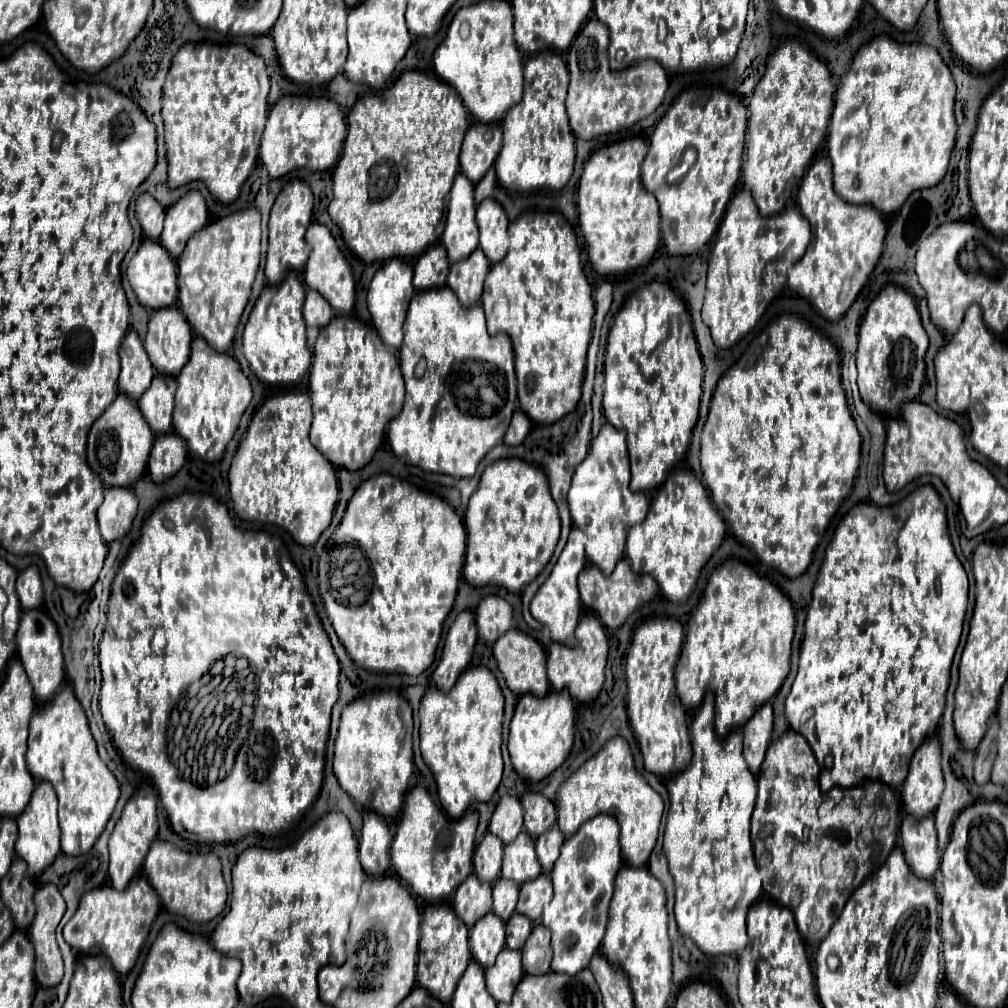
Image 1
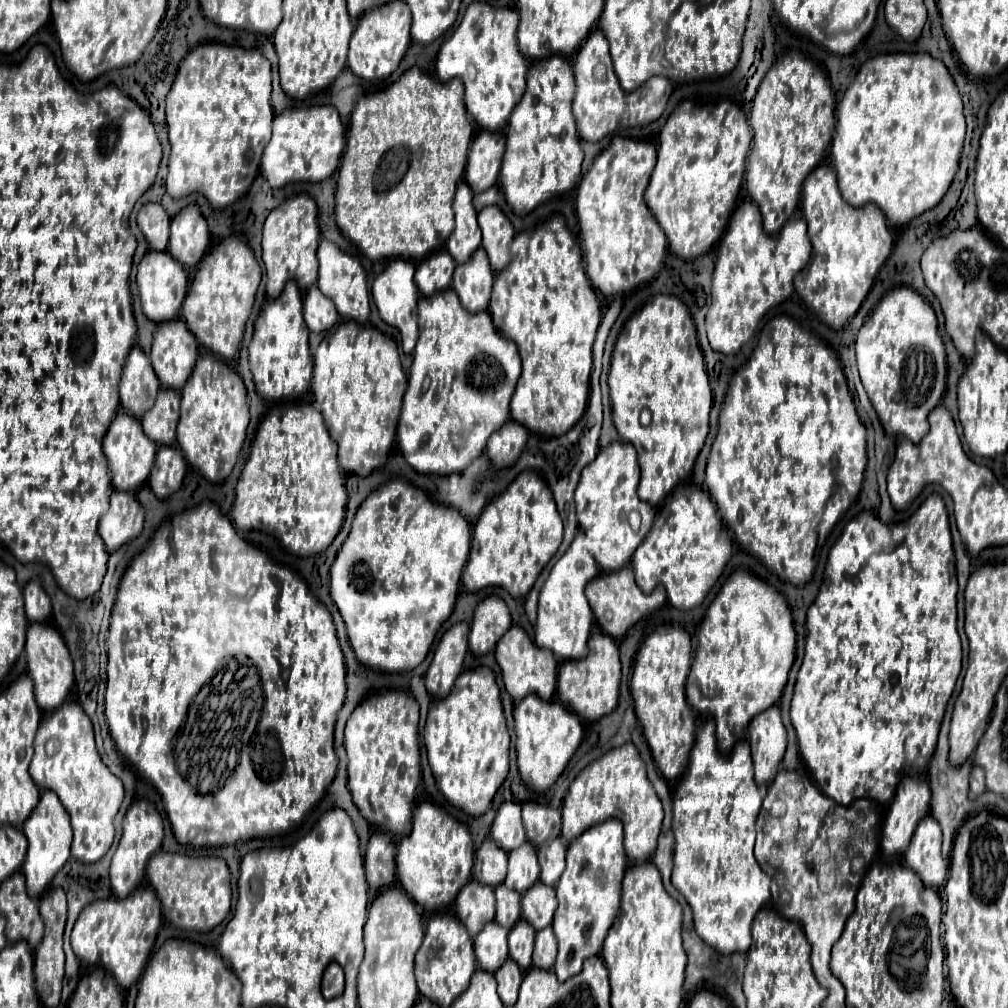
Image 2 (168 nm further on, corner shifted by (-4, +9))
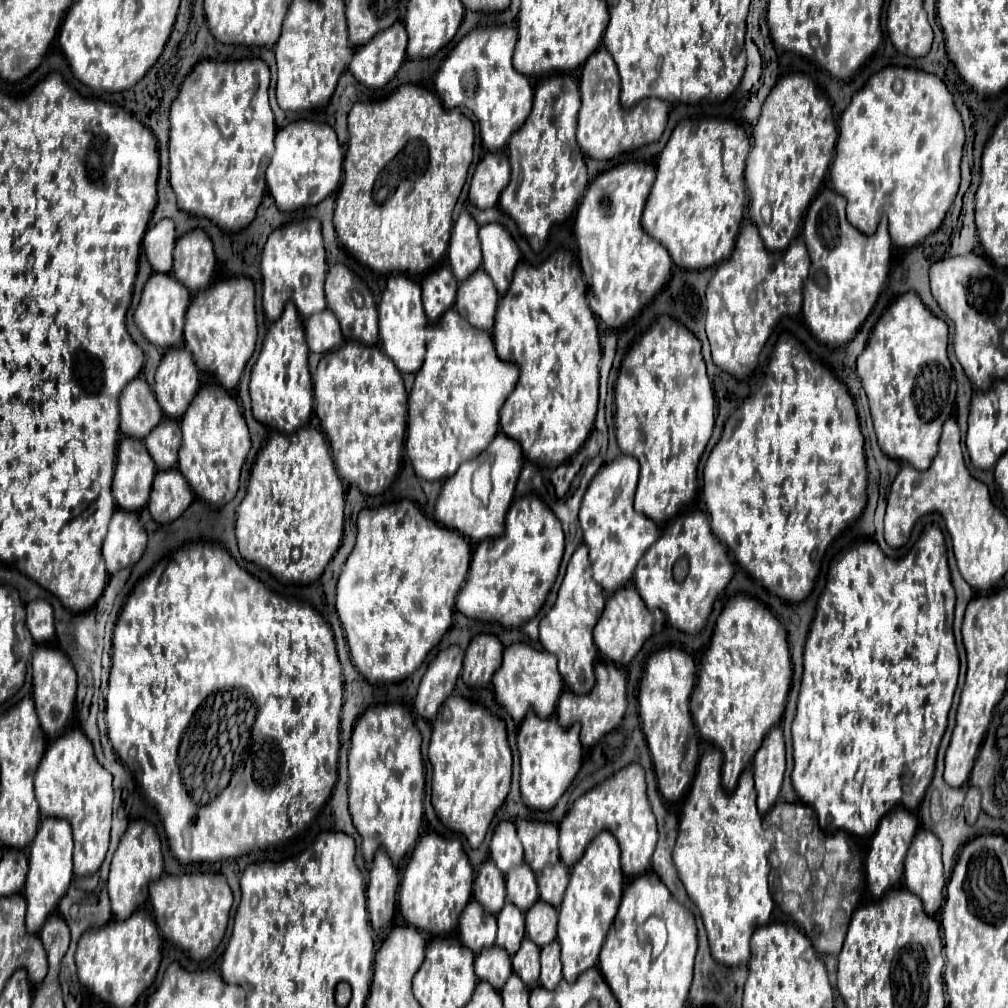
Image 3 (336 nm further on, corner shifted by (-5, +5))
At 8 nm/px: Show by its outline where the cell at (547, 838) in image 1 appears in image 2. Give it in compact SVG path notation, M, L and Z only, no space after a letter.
M557 837L553 841L547 841L545 845L539 847L539 865L541 865L541 883L555 887L563 869L565 869L565 853L567 853L567 843Z

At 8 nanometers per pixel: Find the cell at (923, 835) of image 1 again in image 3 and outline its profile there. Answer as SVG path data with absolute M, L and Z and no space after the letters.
M920 829L906 855L904 885L922 899L928 913L936 913L944 897L942 889L946 879L940 861L940 849L940 839L930 829Z

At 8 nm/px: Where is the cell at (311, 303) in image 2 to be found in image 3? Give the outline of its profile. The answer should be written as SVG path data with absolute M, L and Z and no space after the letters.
M328 307L316 315L310 315L304 321L304 331L306 331L308 347L314 353L326 353L338 349L344 343L340 323Z

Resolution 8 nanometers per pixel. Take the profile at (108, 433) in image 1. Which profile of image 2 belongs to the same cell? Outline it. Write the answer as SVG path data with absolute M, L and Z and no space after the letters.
M119 411L115 415L105 439L103 439L103 451L105 451L107 459L109 459L109 471L111 471L113 489L123 489L127 493L135 493L145 485L145 481L147 481L147 477L151 473L151 465L155 461L157 445L143 433L137 419L133 419L125 411Z

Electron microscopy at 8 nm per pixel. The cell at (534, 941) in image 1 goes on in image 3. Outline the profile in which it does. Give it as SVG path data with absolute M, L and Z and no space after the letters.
M552 941L540 949L540 985L546 989L554 989L562 979L562 961L560 961L560 943Z

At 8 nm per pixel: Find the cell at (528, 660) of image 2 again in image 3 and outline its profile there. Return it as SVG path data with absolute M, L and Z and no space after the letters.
M512 643L504 651L502 665L496 669L492 677L492 685L498 703L512 715L514 721L522 721L530 707L536 711L536 715L544 719L552 717L556 711L556 701L564 691L564 681L558 673L556 657L552 657L550 653L536 651L526 643Z

